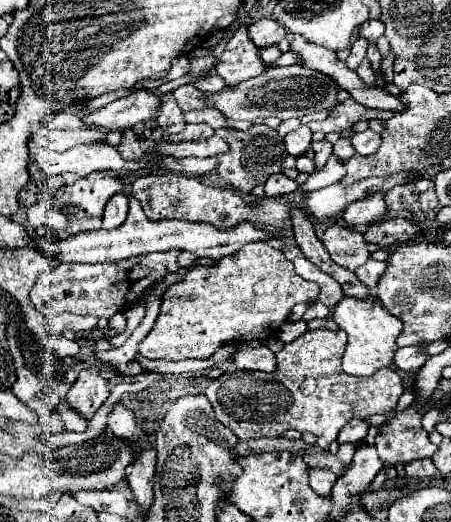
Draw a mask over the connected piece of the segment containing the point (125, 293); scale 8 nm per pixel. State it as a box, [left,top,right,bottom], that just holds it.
[30,249,181,318]

